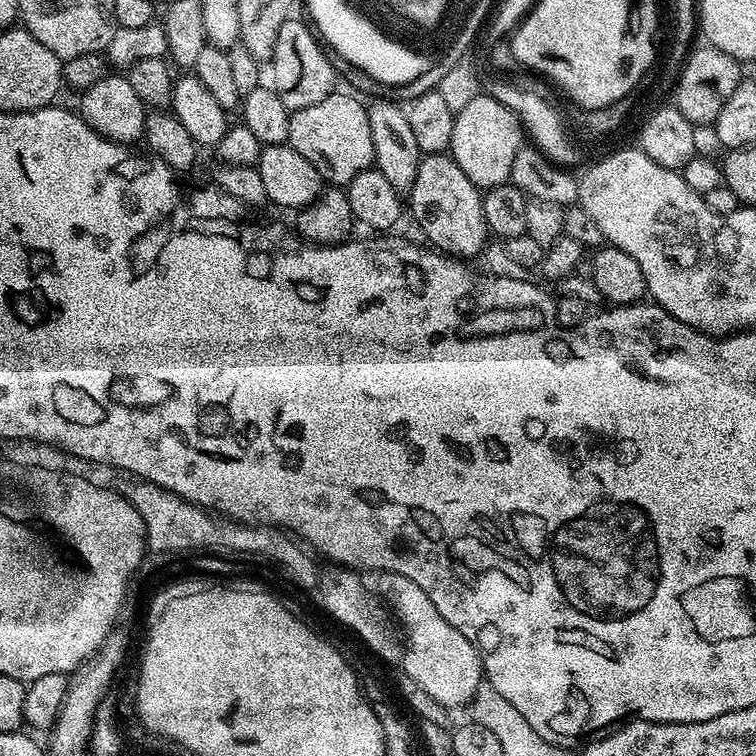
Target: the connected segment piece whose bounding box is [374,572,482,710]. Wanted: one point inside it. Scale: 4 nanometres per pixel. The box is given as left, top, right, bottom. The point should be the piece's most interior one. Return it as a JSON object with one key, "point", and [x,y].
{"point":[439,659]}

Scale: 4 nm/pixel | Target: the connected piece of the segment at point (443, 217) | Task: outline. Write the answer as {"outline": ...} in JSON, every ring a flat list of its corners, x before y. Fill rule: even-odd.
{"outline":[[434,152,421,155,414,186,407,193,406,204,412,207,412,216,424,231,423,239,431,247,457,258,476,258,489,243,486,214,482,214,482,192,454,162,450,154]]}

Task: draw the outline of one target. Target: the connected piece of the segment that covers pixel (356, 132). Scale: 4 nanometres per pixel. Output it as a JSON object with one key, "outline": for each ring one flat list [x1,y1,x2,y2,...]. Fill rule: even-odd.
{"outline":[[334,90,322,102,306,106,292,113,288,144,314,170,318,170,321,181,332,186,346,186,362,170,373,167,374,138,370,138,370,118,365,101,355,100,341,90]]}

